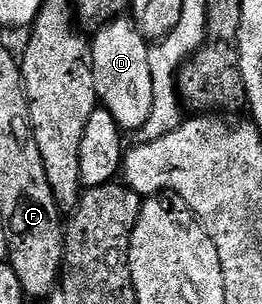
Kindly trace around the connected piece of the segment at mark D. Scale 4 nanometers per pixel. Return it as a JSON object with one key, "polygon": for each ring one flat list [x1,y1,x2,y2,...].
{"polygon":[[119,17,106,24,92,39,94,76,99,104,116,117,126,133,137,133,152,113,152,69,148,69,148,40,129,18]]}

